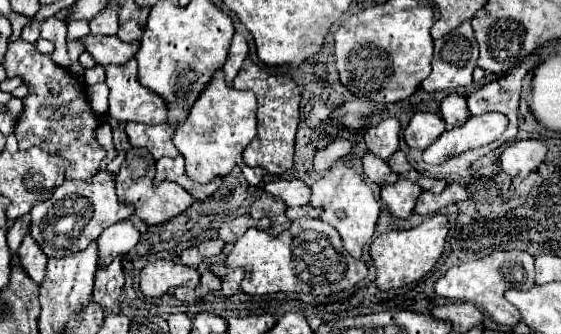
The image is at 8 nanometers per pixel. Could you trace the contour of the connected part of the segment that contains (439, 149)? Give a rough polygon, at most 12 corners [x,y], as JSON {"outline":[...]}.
{"outline":[[502,113],[470,117],[424,149],[428,165],[444,163],[496,141]]}

